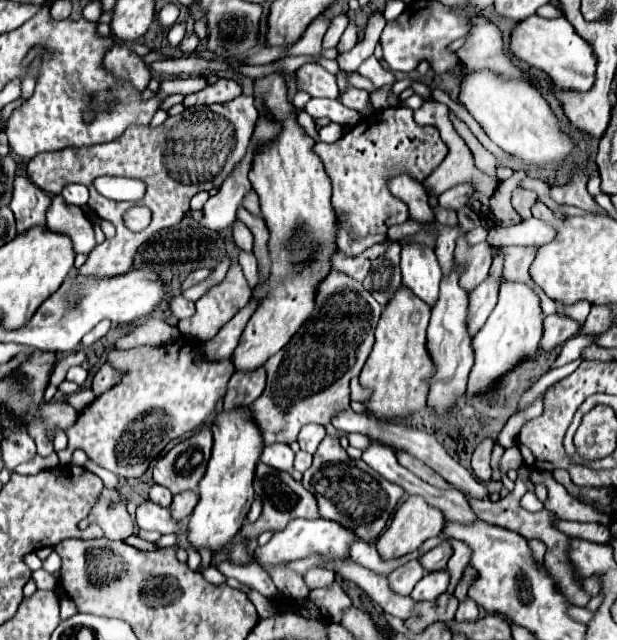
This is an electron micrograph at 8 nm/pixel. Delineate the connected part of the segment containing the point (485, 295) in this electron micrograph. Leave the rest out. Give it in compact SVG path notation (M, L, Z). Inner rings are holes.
M497 247L487 281L483 281L479 287L475 287L469 293L471 297L471 323L469 323L471 335L475 335L479 327L483 327L489 313L493 311L497 303L497 291L501 285L501 277L503 277L503 247Z

